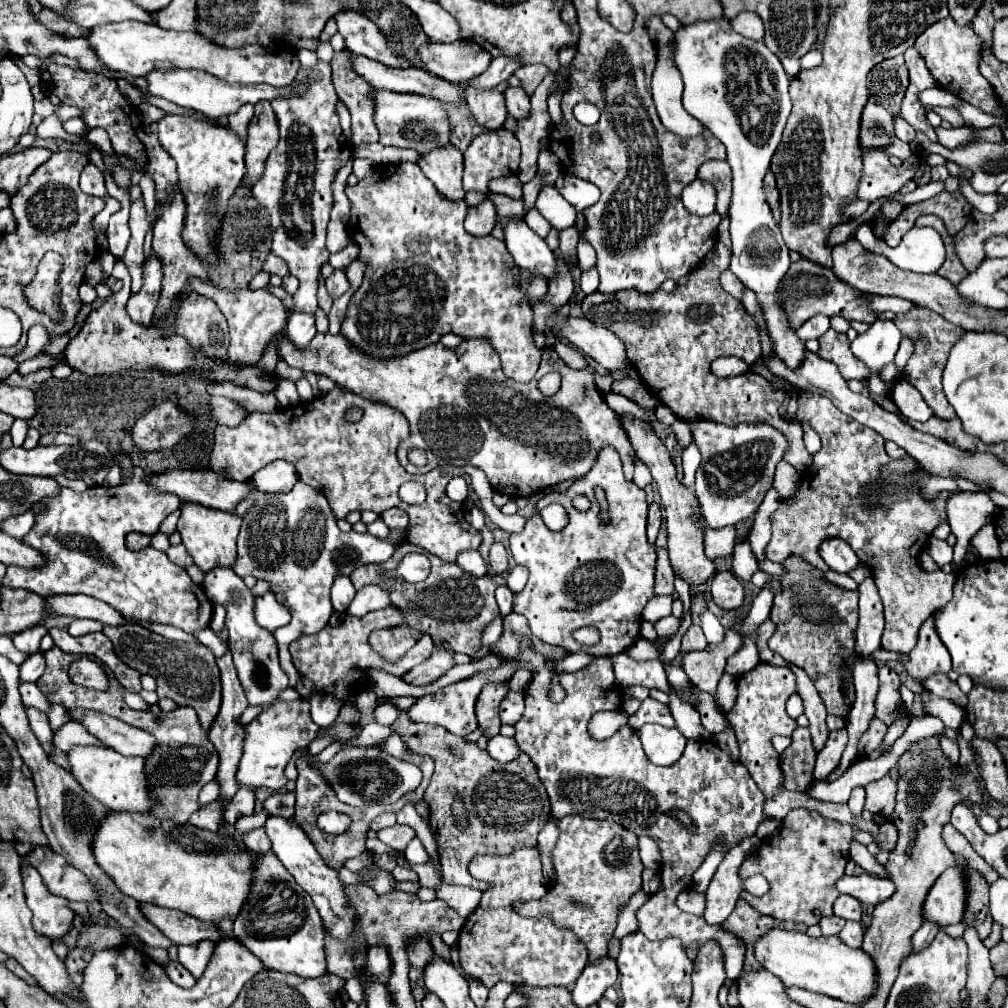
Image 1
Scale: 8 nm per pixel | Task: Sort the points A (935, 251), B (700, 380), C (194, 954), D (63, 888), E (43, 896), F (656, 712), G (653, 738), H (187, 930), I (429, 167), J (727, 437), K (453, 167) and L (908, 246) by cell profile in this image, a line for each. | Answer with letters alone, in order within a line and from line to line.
A L
B
C
D
E
F
G
H
I K
J

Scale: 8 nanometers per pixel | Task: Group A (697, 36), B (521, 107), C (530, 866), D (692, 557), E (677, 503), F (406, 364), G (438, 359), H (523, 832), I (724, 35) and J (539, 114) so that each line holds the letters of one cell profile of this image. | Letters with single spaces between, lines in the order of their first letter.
A I
B
C
D E
F G
H
J

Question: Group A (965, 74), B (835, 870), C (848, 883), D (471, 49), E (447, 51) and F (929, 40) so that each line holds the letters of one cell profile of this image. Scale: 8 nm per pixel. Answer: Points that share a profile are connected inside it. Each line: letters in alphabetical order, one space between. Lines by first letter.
A F
B
C
D E

